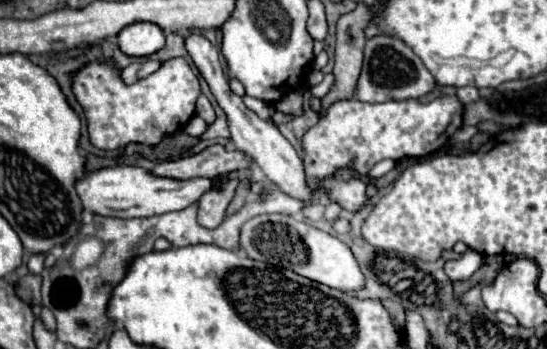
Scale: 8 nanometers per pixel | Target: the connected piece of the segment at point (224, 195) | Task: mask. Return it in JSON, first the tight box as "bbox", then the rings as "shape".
{"bbox":[197,170,239,228],"shape":[[[237,170],[227,172],[221,182],[217,178],[211,178],[211,180],[213,180],[213,186],[209,192],[205,192],[199,198],[199,212],[197,212],[197,220],[205,228],[217,228],[223,222],[227,204],[231,202],[235,188],[239,184],[239,172]]]}

